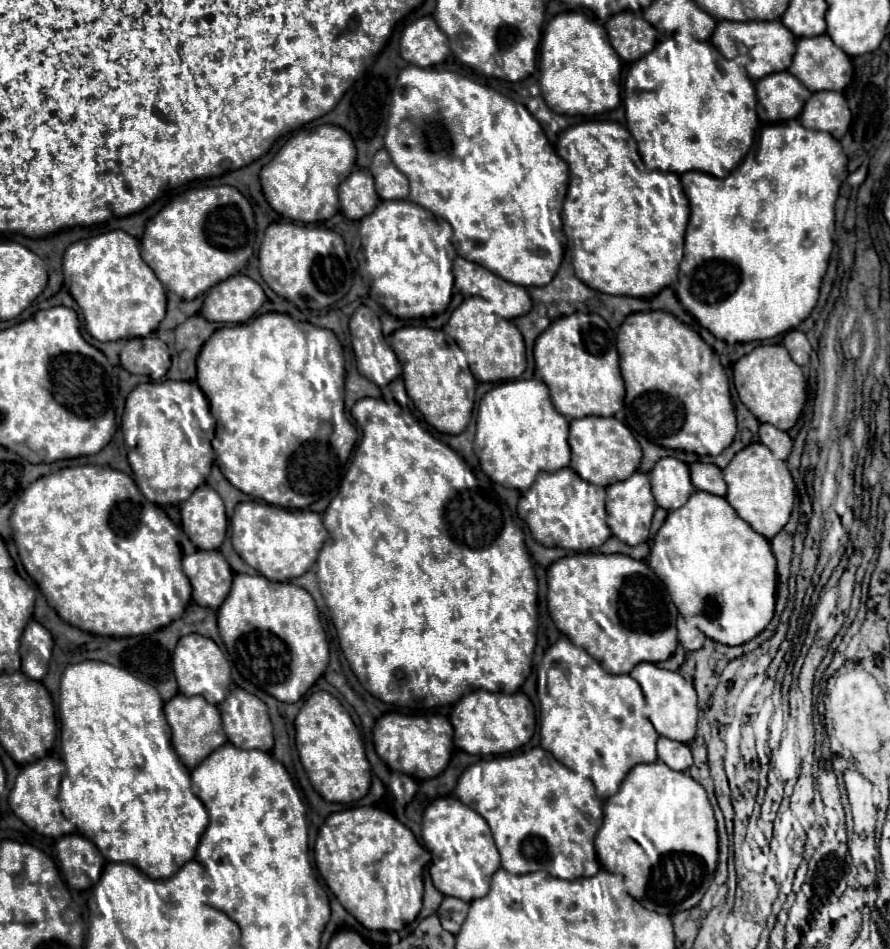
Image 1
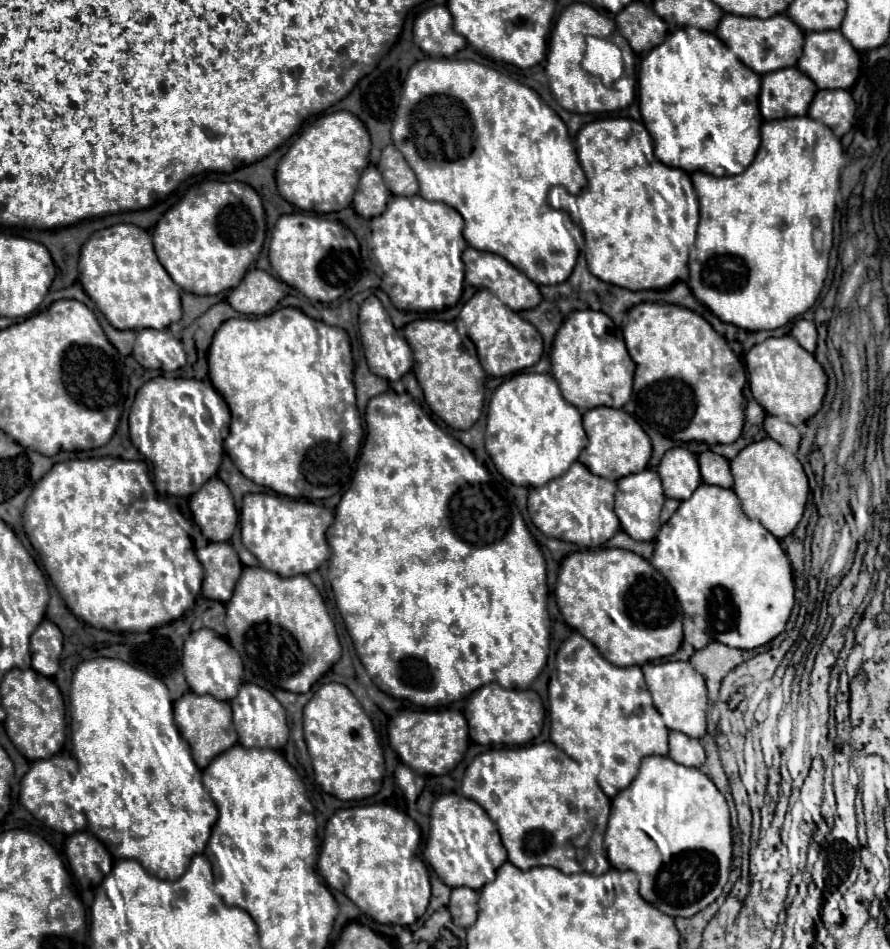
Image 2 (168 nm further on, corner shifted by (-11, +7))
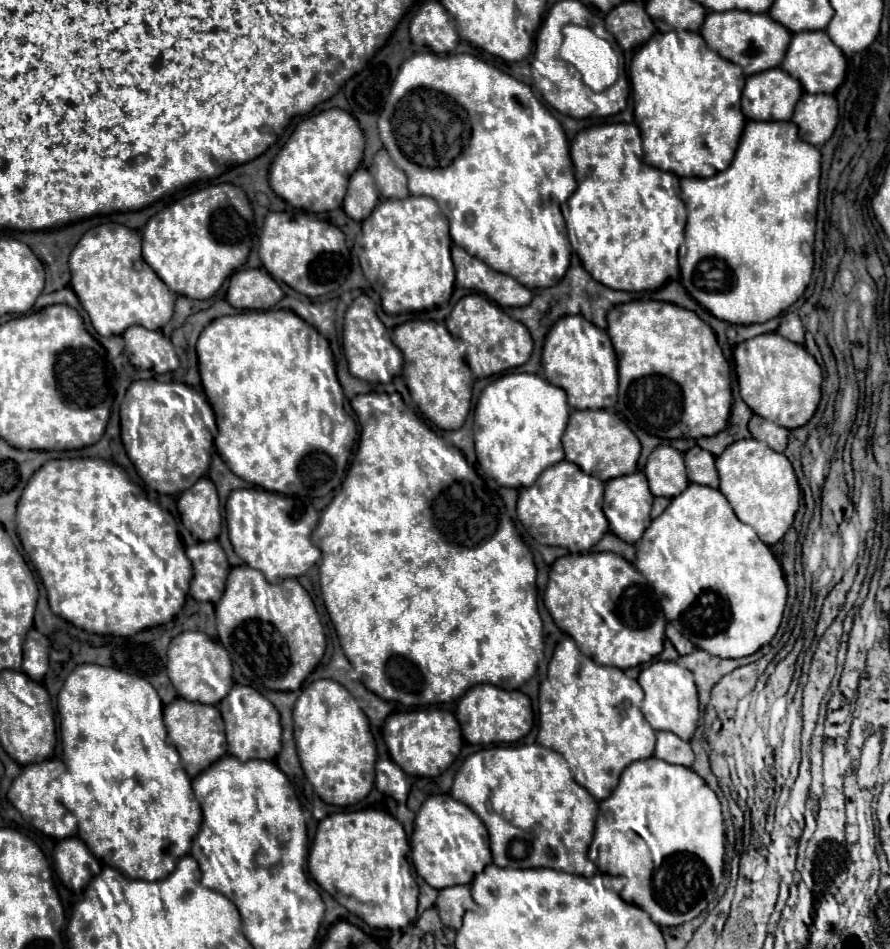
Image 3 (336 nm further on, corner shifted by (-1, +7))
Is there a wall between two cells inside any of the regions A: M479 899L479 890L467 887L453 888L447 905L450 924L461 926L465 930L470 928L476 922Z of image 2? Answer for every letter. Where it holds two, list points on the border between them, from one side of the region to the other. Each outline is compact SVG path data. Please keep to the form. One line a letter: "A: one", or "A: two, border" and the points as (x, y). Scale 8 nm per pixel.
A: one

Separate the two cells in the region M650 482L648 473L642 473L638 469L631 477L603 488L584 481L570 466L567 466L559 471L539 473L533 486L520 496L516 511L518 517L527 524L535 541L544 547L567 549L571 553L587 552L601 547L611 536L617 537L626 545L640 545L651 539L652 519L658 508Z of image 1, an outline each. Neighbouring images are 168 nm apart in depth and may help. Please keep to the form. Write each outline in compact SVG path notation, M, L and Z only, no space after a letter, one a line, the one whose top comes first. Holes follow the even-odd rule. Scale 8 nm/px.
M570 466L539 473L518 502L518 517L527 524L535 541L544 547L587 552L601 547L612 536L606 521L606 488L584 481Z
M638 469L631 477L606 487L607 526L610 527L612 536L617 537L626 545L640 545L651 539L650 528L658 506L650 482L648 473L642 473Z

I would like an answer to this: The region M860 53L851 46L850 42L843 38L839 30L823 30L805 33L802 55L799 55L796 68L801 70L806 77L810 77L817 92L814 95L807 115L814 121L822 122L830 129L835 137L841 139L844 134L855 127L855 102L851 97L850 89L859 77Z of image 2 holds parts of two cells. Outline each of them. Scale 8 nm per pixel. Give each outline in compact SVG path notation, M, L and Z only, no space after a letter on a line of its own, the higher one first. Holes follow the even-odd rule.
M823 30L805 33L802 55L799 55L796 68L810 77L820 90L849 90L859 77L860 53L843 38L839 30Z
M817 89L807 115L814 121L822 122L835 137L841 139L844 134L855 127L855 104L849 90Z

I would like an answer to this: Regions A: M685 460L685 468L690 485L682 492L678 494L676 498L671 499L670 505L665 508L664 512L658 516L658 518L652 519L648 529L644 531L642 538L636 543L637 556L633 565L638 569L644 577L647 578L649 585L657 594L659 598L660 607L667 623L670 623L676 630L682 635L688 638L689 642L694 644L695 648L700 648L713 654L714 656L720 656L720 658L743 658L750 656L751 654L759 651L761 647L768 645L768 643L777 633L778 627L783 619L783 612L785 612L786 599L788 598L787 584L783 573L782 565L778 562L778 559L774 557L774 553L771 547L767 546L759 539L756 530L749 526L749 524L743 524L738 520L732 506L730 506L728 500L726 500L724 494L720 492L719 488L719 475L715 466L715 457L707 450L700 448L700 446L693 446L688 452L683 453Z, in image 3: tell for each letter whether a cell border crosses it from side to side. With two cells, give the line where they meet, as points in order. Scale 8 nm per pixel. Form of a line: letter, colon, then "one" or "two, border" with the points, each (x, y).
A: two, border (690, 483), (695, 482), (709, 485), (716, 489)

